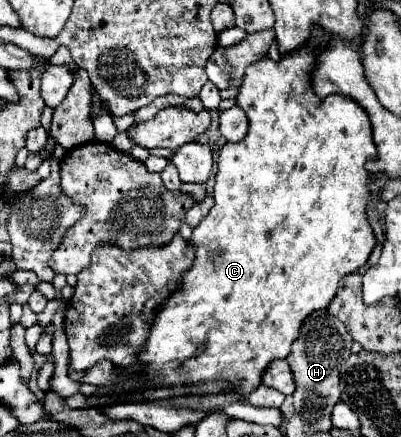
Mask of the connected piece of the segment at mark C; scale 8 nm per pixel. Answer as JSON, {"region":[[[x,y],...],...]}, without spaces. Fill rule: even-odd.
{"region":[[[315,27],[315,31],[313,31],[313,39],[305,45],[305,47],[301,47],[299,51],[295,51],[295,53],[291,53],[291,55],[285,55],[285,57],[281,57],[281,61],[279,63],[275,63],[275,61],[271,61],[269,57],[263,57],[259,63],[253,63],[249,69],[247,69],[247,75],[245,75],[245,81],[243,81],[243,85],[239,87],[239,95],[237,95],[237,105],[245,111],[245,115],[247,115],[247,119],[249,119],[249,131],[247,131],[247,135],[245,135],[245,139],[243,141],[239,141],[239,143],[225,143],[223,147],[221,147],[221,153],[219,153],[219,171],[217,171],[217,179],[215,179],[215,193],[213,193],[213,199],[215,199],[215,207],[209,211],[209,215],[193,229],[193,237],[191,237],[191,247],[195,249],[195,261],[193,261],[193,267],[187,271],[187,273],[183,273],[183,279],[181,279],[181,285],[179,285],[179,291],[175,291],[175,293],[171,293],[171,299],[167,299],[165,303],[163,303],[163,307],[157,311],[157,315],[153,317],[153,323],[151,323],[151,333],[149,333],[149,337],[147,337],[147,343],[145,343],[145,351],[141,351],[139,353],[139,357],[137,357],[137,363],[133,365],[133,367],[127,367],[127,369],[119,369],[117,373],[119,373],[119,377],[123,379],[123,381],[127,381],[127,383],[119,383],[119,385],[111,385],[111,387],[107,387],[107,393],[93,393],[93,395],[107,395],[107,397],[115,397],[115,401],[113,403],[109,403],[109,405],[115,405],[115,403],[139,403],[139,401],[159,401],[159,399],[173,399],[173,397],[183,397],[183,395],[219,395],[219,393],[237,393],[237,395],[241,395],[241,397],[245,397],[245,395],[249,395],[251,391],[255,391],[255,387],[259,387],[261,385],[261,375],[263,375],[263,371],[269,367],[269,363],[271,361],[275,361],[275,359],[287,359],[287,355],[291,353],[291,345],[293,345],[293,341],[299,337],[299,333],[301,333],[301,325],[303,325],[303,319],[307,317],[307,315],[311,315],[313,311],[317,311],[317,309],[325,309],[331,301],[333,301],[333,297],[335,297],[335,293],[337,293],[337,287],[339,287],[339,281],[345,277],[345,275],[349,275],[349,273],[355,273],[359,267],[363,267],[365,263],[367,263],[367,259],[369,259],[369,255],[371,255],[371,251],[373,251],[373,247],[375,247],[375,235],[373,235],[373,229],[371,229],[371,225],[369,225],[369,221],[367,221],[367,215],[365,215],[365,207],[367,207],[367,203],[369,203],[369,193],[367,193],[367,187],[369,187],[369,183],[371,183],[371,175],[367,173],[367,169],[365,169],[365,163],[367,163],[367,159],[373,159],[375,155],[377,155],[377,149],[375,149],[375,145],[373,145],[373,135],[371,135],[371,123],[369,123],[369,119],[367,119],[367,113],[355,103],[355,101],[351,101],[351,99],[347,99],[347,97],[343,97],[343,95],[329,95],[325,101],[319,101],[319,97],[315,97],[315,93],[311,91],[311,67],[315,65],[315,59],[317,59],[317,53],[323,49],[323,45],[329,41],[329,37],[319,29],[319,27]]]}

